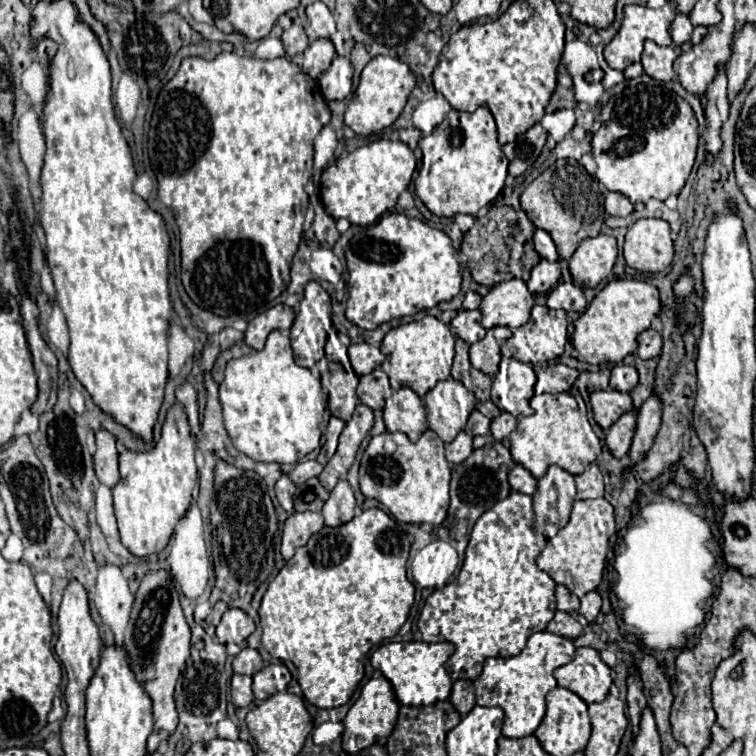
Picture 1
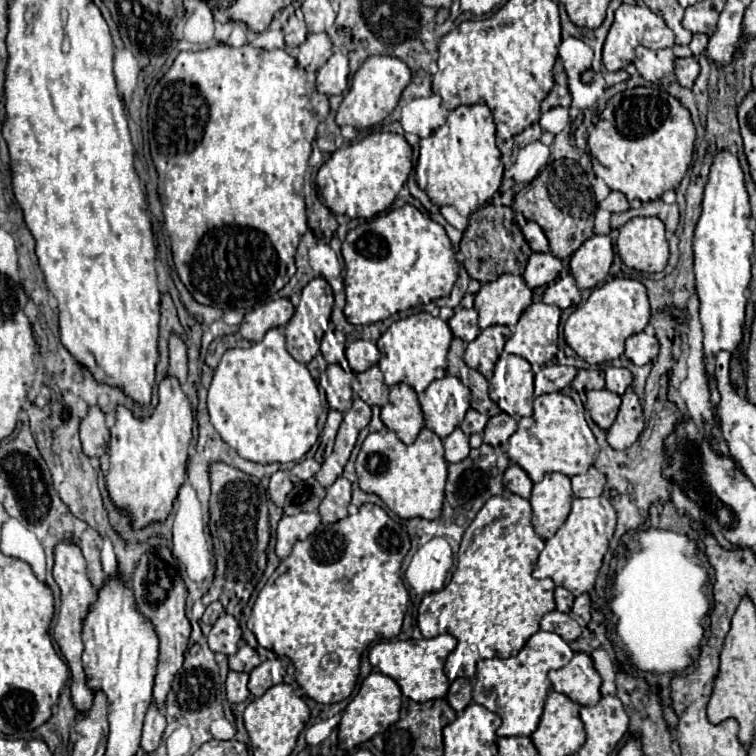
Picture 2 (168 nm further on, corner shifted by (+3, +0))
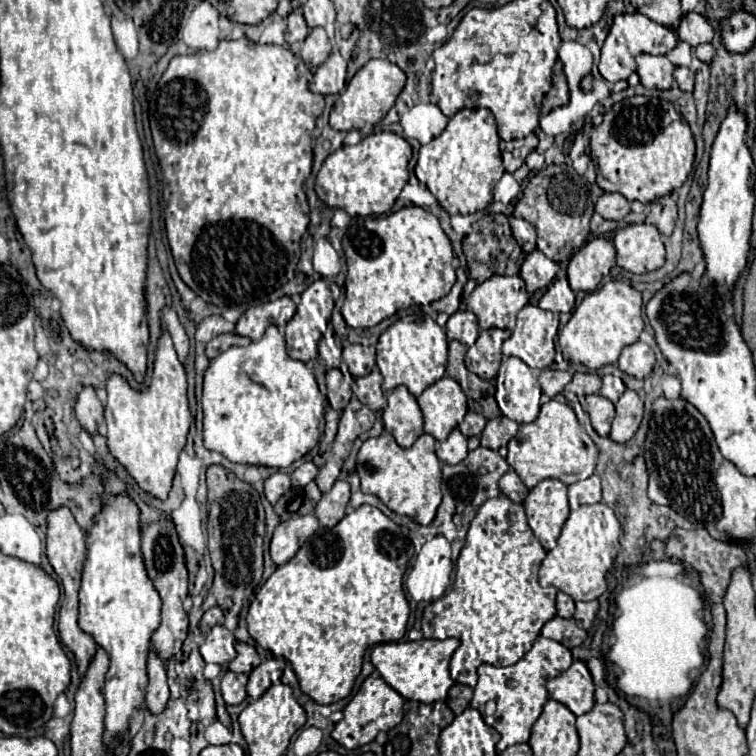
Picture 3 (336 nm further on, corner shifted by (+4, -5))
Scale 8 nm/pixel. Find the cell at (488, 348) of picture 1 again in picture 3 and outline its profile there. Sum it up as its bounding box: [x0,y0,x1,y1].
[465,329,511,379]

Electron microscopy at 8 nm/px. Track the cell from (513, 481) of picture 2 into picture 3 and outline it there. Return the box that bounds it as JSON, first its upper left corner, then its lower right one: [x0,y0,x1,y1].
[499,469,527,503]

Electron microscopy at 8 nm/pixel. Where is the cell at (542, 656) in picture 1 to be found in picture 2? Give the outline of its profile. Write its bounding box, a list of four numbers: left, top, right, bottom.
[472,630,572,736]

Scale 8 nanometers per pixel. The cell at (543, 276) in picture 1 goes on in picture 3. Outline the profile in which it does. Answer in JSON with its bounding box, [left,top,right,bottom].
[519,249,559,293]

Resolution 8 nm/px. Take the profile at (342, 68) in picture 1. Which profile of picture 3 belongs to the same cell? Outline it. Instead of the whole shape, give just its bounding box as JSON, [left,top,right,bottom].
[309,51,347,95]

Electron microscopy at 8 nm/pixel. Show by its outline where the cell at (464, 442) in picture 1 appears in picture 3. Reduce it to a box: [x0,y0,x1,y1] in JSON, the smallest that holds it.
[437,429,467,465]

